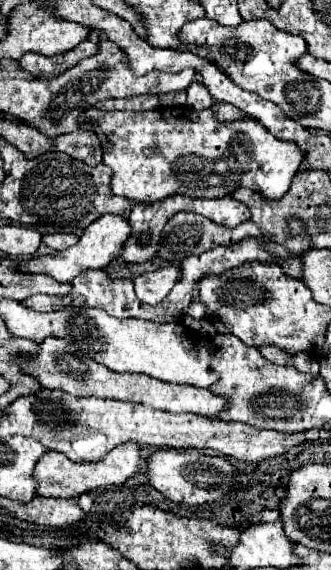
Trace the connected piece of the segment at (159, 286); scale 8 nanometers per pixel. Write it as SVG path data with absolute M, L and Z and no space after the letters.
M168 266L164 270L146 272L146 274L136 276L134 288L136 288L138 300L142 300L144 304L158 304L172 290L174 282L178 280L178 274L180 270L176 266Z

